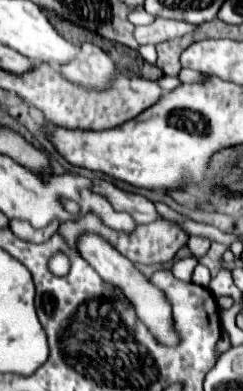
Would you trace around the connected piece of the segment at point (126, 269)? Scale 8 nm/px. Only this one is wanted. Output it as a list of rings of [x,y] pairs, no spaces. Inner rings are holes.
[[[85,234],[85,236],[81,236],[81,240],[79,240],[79,252],[81,252],[81,256],[97,270],[97,274],[99,274],[105,282],[109,282],[111,286],[115,286],[115,288],[121,290],[121,294],[123,294],[123,296],[129,300],[129,304],[133,306],[137,318],[149,328],[149,332],[153,334],[153,338],[155,338],[159,344],[169,346],[169,348],[175,348],[175,346],[181,342],[181,338],[179,338],[179,334],[177,334],[177,330],[175,330],[175,324],[173,324],[171,302],[167,300],[167,296],[165,296],[157,286],[153,286],[153,284],[149,282],[149,278],[147,278],[145,274],[141,274],[141,272],[133,266],[133,262],[129,262],[125,256],[121,256],[113,246],[109,246],[109,244],[107,244],[101,236],[97,236],[97,234]]]

